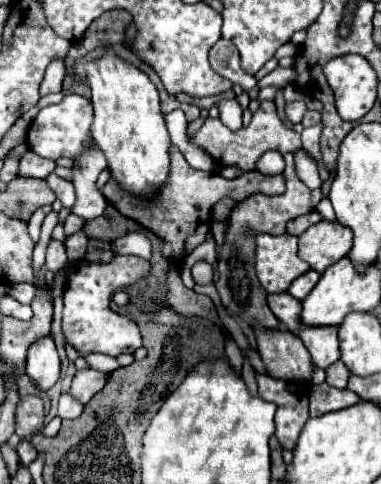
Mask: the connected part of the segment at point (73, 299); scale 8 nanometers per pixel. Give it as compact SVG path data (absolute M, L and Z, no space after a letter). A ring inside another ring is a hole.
M114 255L108 263L92 263L80 259L76 271L68 275L68 287L64 291L64 317L62 317L62 333L64 337L78 349L78 353L86 355L92 351L118 355L132 353L142 347L142 335L138 325L110 309L110 299L114 289L126 289L140 281L144 281L150 273L150 261L136 255Z

